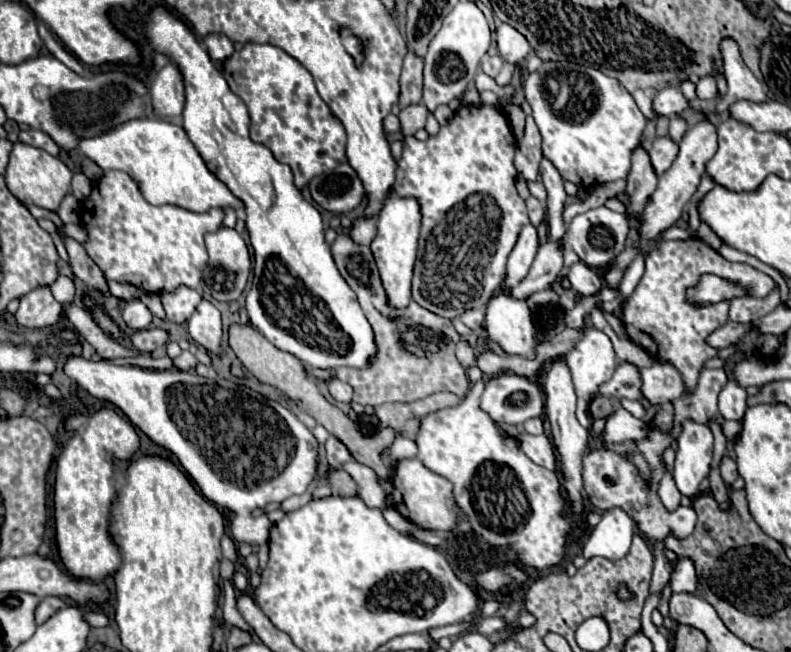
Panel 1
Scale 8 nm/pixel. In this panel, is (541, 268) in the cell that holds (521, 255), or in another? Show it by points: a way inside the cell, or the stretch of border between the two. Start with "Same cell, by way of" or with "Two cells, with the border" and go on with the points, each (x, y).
Two cells, with the border (509, 291), (517, 287), (518, 283), (526, 277), (537, 255), (539, 246)

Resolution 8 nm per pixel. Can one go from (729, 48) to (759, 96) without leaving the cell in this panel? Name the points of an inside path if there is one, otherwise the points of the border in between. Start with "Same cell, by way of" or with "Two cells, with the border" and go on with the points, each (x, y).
Same cell, by way of (743, 85)

